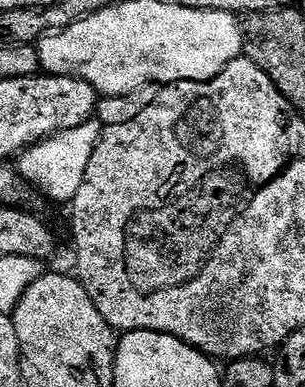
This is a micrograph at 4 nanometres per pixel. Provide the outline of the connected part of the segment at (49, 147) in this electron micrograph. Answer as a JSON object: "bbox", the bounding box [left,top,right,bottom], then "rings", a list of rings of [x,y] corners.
{"bbox":[19,119,102,203],"rings":[[[94,119],[75,127],[71,131],[56,133],[53,137],[47,137],[39,144],[26,149],[20,154],[19,172],[24,181],[29,182],[34,190],[49,193],[53,201],[65,201],[72,203],[75,195],[79,195],[79,187],[83,184],[83,175],[87,175],[87,163],[91,163],[91,151],[101,138],[102,124]]]}

